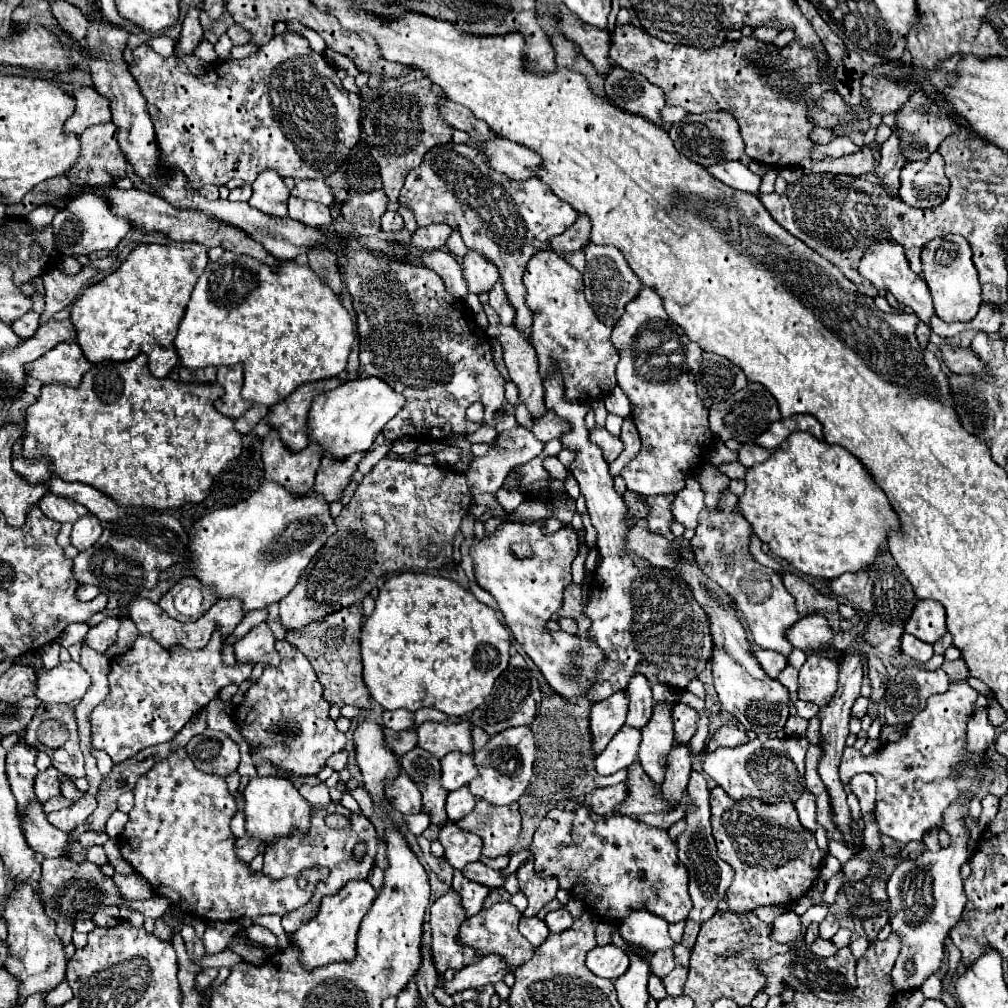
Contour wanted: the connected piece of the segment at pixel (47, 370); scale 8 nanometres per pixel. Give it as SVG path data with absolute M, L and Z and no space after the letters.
M61 343L45 353L41 359L27 363L27 375L43 381L43 383L65 383L69 387L77 387L85 371L91 369L91 363L85 359L81 347L77 343Z

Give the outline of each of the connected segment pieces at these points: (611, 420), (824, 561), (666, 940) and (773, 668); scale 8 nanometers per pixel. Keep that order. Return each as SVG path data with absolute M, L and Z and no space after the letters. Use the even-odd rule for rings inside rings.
M609 413L609 415L607 415L607 423L605 423L605 429L617 437L617 435L621 433L621 425L623 425L623 421L625 421L623 417Z
M791 433L765 463L747 469L745 493L739 499L739 513L751 523L753 531L765 541L773 555L785 559L801 573L835 579L847 571L869 569L877 555L887 547L889 531L901 531L901 521L891 509L889 499L871 479L865 465L839 445L829 445L809 433Z
M639 909L623 919L619 931L627 943L645 947L649 953L675 947L675 941L669 935L669 923L645 909Z
M757 649L757 651L753 653L753 657L755 657L757 663L761 665L761 669L763 669L769 677L773 677L773 679L775 679L775 677L779 675L779 671L785 669L785 665L787 665L785 657L783 657L781 653L775 653L775 651Z

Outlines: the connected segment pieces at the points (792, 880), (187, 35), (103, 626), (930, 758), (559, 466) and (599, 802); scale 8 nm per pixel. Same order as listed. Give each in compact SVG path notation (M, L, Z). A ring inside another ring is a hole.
M721 787L711 789L711 825L713 825L713 837L717 843L719 857L727 861L735 869L735 879L725 895L725 901L729 903L729 911L751 911L761 905L791 905L797 899L801 899L819 877L819 867L823 861L823 853L813 845L813 835L805 831L797 819L797 811L793 803L777 803L777 805L765 805L755 799L735 801Z
M191 5L187 9L187 17L183 21L183 31L181 31L181 39L179 39L179 51L183 51L183 53L191 53L203 37L199 13L201 13L201 9L197 5Z
M105 617L101 623L93 625L93 627L87 631L83 643L85 643L87 647L99 651L99 653L105 653L107 647L115 643L117 629L119 629L119 619L117 619L117 617Z
M951 681L949 689L945 693L931 695L925 709L911 721L905 735L895 743L885 743L877 749L877 753L863 755L861 751L853 747L845 747L841 755L841 781L847 783L857 773L871 773L877 779L877 809L875 817L879 823L881 833L889 835L897 841L893 849L887 849L889 855L901 851L909 841L923 841L923 835L931 829L943 827L943 811L957 799L975 799L981 795L981 783L985 777L985 771L991 771L991 761L987 755L981 755L981 759L969 759L965 755L965 731L967 723L975 711L977 691L965 681Z
M553 455L553 457L545 457L545 459L543 459L543 467L545 467L555 479L561 479L561 481L563 481L565 475L567 475L567 469L565 469L563 463L559 461L559 457L555 457L555 455Z
M619 783L619 785L611 785L611 787L601 787L595 789L593 793L587 793L583 803L587 807L591 807L591 811L595 813L613 813L627 795L627 783Z

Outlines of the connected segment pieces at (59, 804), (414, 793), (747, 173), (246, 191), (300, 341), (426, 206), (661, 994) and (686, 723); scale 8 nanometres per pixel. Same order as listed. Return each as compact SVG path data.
M59 795L59 797L49 799L49 801L43 805L43 809L45 809L45 813L51 813L51 811L57 811L57 809L65 809L65 807L69 807L69 805L71 805L71 801Z
M401 773L393 783L389 783L385 787L385 793L389 795L393 809L401 813L421 813L421 793L405 773Z
M727 161L727 163L717 163L709 167L709 173L717 177L721 183L745 191L745 193L759 193L761 177L755 175L747 165L741 161Z
M245 183L243 187L235 187L235 189L231 189L229 201L249 201L249 197L251 197L251 185Z
M225 251L221 259L209 261L205 273L199 277L179 325L175 349L181 365L189 369L243 363L243 399L271 407L281 403L281 399L287 399L301 383L341 375L347 367L353 341L355 329L349 311L343 307L341 297L333 295L333 291L313 275L311 267L297 265L295 261L281 261L277 271L273 271L251 255Z
M447 143L425 155L425 161L409 171L399 195L399 203L413 211L417 225L431 223L457 225L469 249L491 259L503 279L503 287L511 305L517 309L515 325L529 339L531 311L525 305L525 285L521 281L525 265L533 251L549 249L549 239L563 233L575 223L577 211L569 203L557 199L549 187L537 177L515 181L493 171L483 155L471 145Z
M651 975L649 985L647 985L647 991L649 991L649 995L651 995L653 999L657 999L657 1001L665 999L665 995L667 995L667 991L665 991L665 987L663 987L661 979L659 979L659 977L655 977L655 975Z
M677 703L673 707L673 719L675 719L675 741L679 743L689 743L689 739L695 735L697 731L697 721L699 721L699 713L687 705L687 703Z

